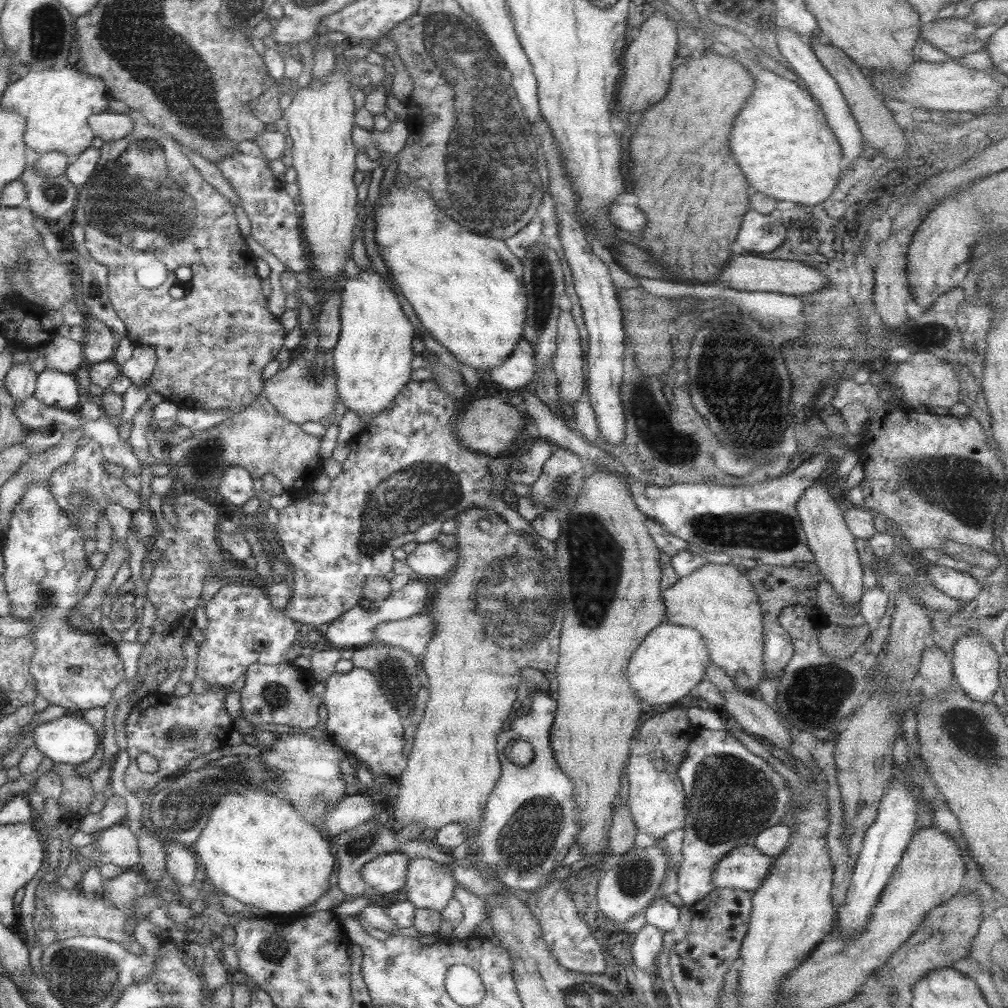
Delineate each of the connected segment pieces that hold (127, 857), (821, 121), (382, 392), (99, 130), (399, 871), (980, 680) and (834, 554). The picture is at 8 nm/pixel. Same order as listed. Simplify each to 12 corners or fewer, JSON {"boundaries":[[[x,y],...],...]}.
{"boundaries":[[[126,826],[104,829],[99,866],[130,870],[139,862],[137,836]],[[754,77],[732,128],[748,186],[816,206],[844,167],[815,98]],[[370,263],[328,361],[366,427],[411,381],[415,328]],[[104,111],[88,117],[88,125],[104,142],[134,130],[126,113]],[[410,856],[369,860],[361,879],[378,895],[402,891]],[[982,634],[952,646],[952,684],[992,702],[999,659]],[[814,481],[796,510],[814,563],[846,609],[862,565],[844,513]]]}

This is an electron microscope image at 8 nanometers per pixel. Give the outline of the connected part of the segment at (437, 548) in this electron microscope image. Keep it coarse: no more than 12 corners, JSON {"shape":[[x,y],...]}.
{"shape":[[437,541],[417,544],[406,562],[414,577],[441,579],[458,563]]}

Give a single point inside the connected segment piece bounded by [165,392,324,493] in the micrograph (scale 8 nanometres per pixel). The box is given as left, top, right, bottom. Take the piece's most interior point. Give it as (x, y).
(258, 439)

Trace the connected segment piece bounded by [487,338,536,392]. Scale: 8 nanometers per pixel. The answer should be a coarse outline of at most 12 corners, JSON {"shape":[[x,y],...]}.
{"shape":[[522,338],[506,362],[488,370],[509,391],[536,377],[534,351]]}

